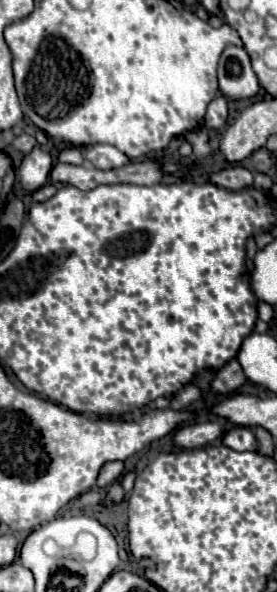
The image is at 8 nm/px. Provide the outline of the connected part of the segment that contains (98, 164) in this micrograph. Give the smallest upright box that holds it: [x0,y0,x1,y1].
[85,145,131,169]

